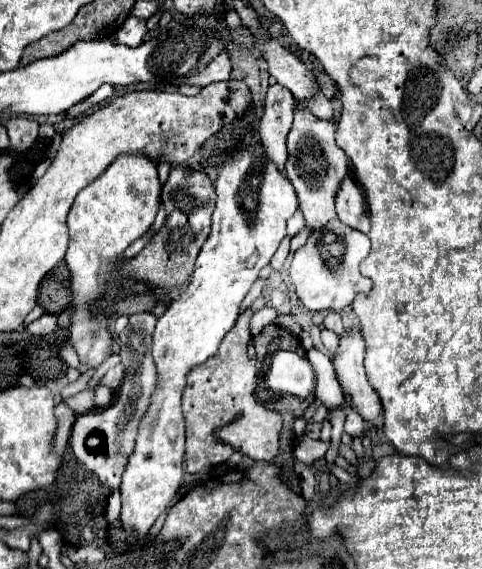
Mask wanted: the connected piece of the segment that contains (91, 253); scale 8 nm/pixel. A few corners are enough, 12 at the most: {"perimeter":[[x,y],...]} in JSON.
{"perimeter":[[122,153],[70,213],[70,343],[110,355],[98,309],[160,209],[158,165]]}

